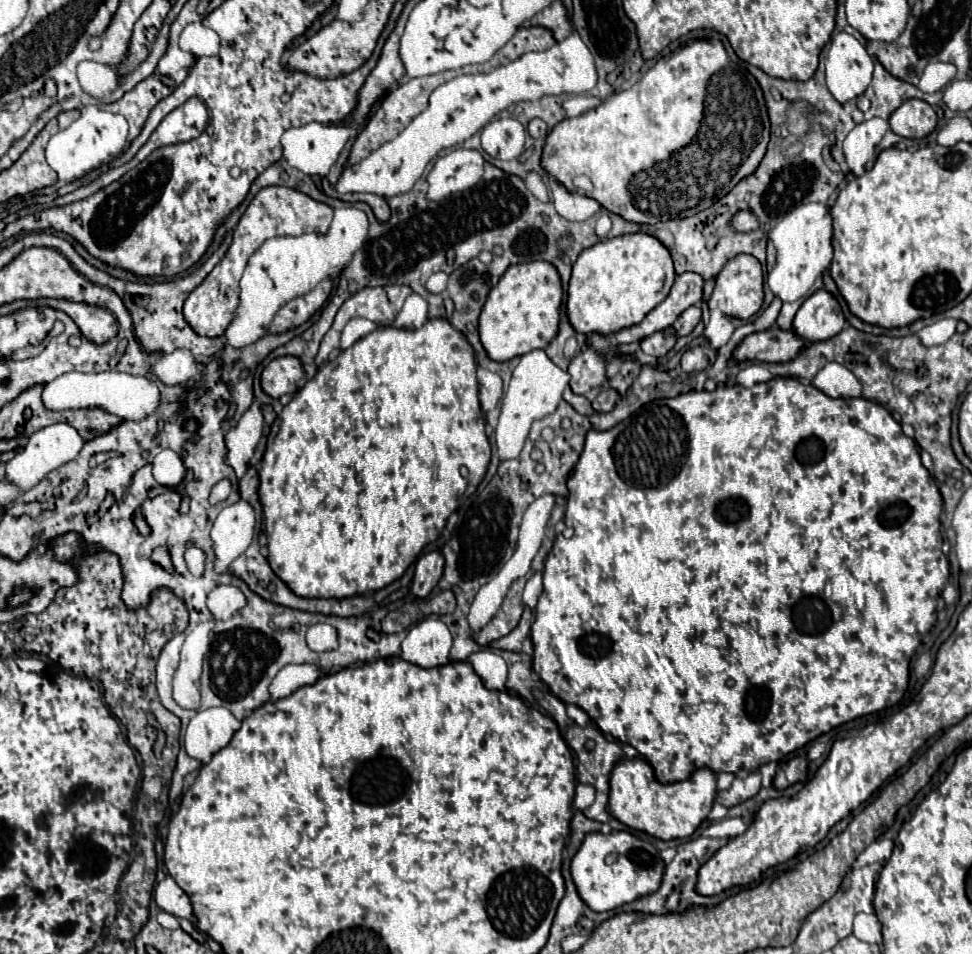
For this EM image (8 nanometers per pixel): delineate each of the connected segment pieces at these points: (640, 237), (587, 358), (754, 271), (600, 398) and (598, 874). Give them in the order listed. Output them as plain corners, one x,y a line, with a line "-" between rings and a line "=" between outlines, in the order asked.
637,232
637,234
623,234
617,238
601,240
589,248
585,248
577,262
573,264
573,274
567,290
567,316
569,322
577,332
591,334
615,334
621,328
639,324
659,302
665,300
671,286
675,282
675,270
669,250
651,234
=
583,348
569,364
571,374
571,388
575,394
589,394
591,390
599,388
603,382
607,382
605,376
605,360
593,352
591,348
=
739,254
733,260
729,260
723,270
717,276
717,284
715,290
711,294
709,300
709,308
711,310
721,310
723,314
731,316
731,318
739,318
739,320
749,320
751,316
755,316
761,306
763,306
763,268
761,262
757,262
757,258
753,258
751,254
=
605,388
599,392
591,392
589,400
597,412
609,412
609,410
613,410
615,402
619,400
619,392
613,388
=
591,832
585,836
581,848
571,860
571,876
577,886
581,900
595,912
615,910
623,904
629,904
645,894
653,894
661,884
665,872
665,862
659,856
659,850
629,832

